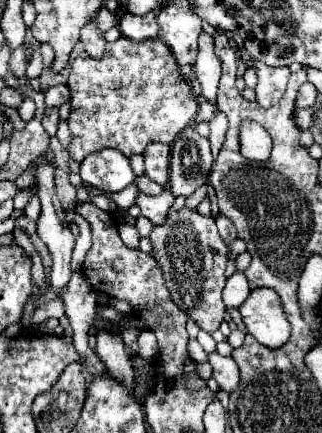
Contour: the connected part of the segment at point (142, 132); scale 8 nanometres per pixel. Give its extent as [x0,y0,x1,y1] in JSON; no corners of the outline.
[68,37,198,163]

